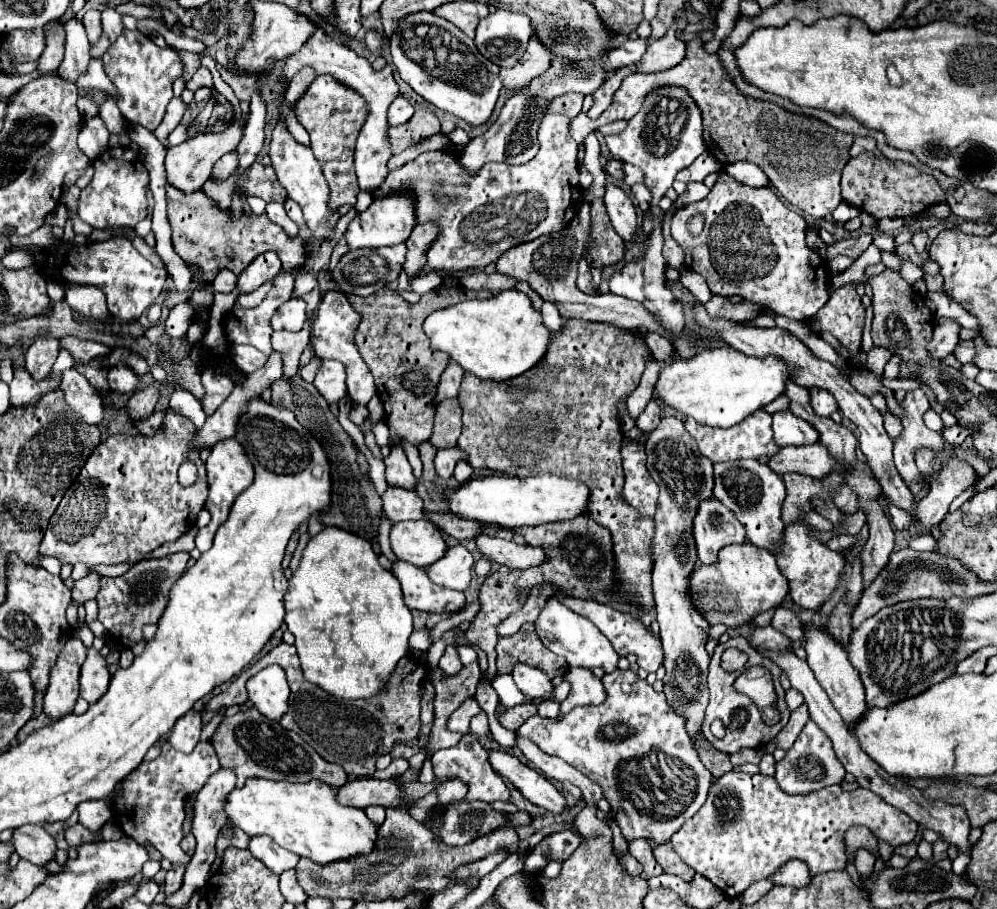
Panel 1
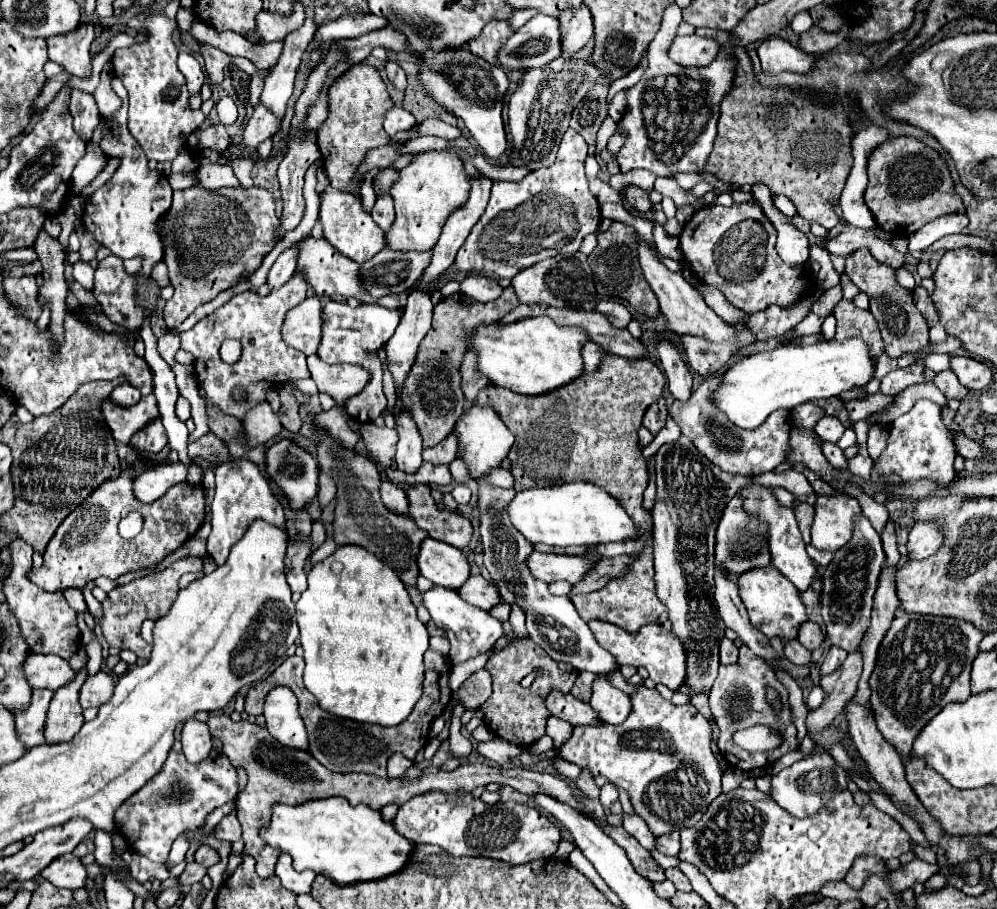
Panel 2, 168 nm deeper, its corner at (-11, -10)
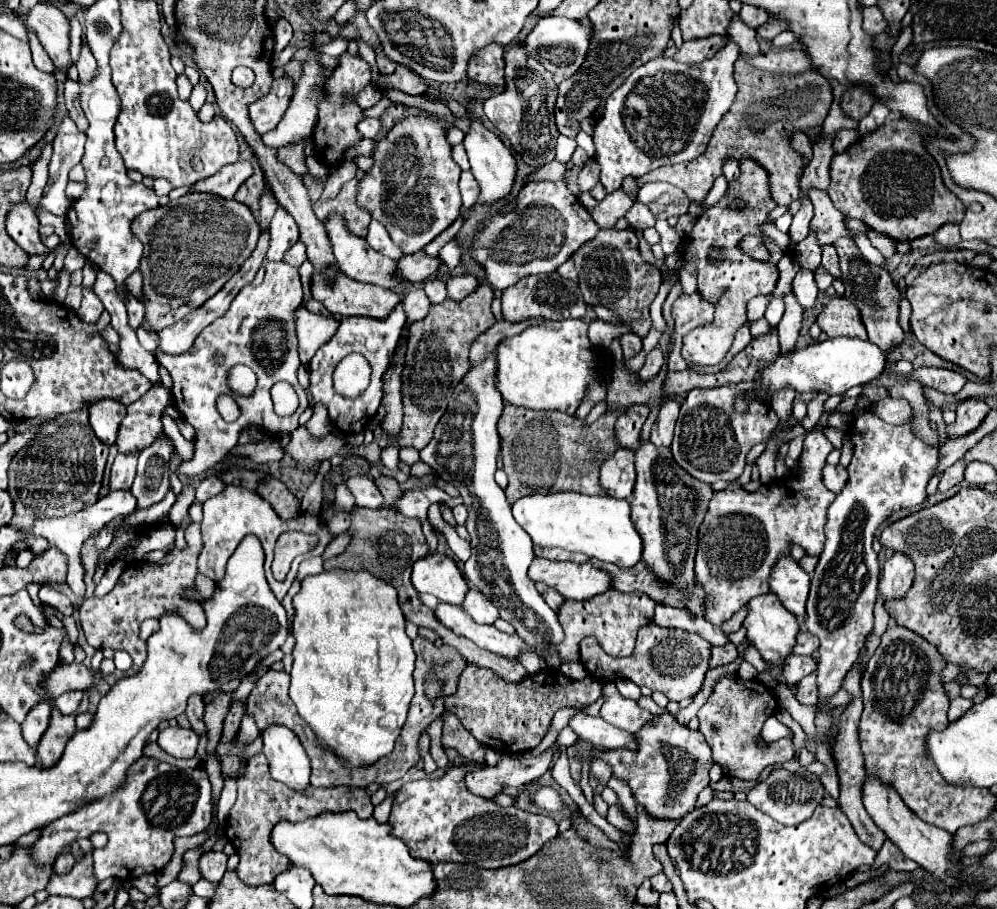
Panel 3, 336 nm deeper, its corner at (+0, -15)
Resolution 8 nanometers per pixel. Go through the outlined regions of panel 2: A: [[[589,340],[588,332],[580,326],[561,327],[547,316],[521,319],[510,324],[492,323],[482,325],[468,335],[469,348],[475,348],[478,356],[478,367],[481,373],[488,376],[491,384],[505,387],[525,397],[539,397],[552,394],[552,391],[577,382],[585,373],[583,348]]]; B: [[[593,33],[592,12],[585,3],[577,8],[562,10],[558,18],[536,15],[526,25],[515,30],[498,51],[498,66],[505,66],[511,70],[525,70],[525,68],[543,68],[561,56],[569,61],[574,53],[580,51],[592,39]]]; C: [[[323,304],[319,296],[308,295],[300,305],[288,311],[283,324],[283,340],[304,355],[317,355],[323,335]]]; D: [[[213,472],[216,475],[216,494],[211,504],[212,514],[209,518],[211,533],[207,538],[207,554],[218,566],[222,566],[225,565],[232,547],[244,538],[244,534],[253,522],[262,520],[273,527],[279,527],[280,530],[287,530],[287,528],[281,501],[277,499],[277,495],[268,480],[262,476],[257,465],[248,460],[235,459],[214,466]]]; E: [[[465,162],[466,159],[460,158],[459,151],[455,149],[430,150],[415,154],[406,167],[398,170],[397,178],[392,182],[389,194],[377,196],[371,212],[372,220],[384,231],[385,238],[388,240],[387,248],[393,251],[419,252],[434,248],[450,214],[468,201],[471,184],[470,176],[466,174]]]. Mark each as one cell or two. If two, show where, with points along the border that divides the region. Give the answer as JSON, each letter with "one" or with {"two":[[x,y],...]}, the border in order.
{"A":"one","B":{"two":[[558,18],[562,29],[561,43],[563,55]]},"C":"one","D":"one","E":{"two":[[389,193],[394,208],[394,219],[390,230],[385,234]]}}

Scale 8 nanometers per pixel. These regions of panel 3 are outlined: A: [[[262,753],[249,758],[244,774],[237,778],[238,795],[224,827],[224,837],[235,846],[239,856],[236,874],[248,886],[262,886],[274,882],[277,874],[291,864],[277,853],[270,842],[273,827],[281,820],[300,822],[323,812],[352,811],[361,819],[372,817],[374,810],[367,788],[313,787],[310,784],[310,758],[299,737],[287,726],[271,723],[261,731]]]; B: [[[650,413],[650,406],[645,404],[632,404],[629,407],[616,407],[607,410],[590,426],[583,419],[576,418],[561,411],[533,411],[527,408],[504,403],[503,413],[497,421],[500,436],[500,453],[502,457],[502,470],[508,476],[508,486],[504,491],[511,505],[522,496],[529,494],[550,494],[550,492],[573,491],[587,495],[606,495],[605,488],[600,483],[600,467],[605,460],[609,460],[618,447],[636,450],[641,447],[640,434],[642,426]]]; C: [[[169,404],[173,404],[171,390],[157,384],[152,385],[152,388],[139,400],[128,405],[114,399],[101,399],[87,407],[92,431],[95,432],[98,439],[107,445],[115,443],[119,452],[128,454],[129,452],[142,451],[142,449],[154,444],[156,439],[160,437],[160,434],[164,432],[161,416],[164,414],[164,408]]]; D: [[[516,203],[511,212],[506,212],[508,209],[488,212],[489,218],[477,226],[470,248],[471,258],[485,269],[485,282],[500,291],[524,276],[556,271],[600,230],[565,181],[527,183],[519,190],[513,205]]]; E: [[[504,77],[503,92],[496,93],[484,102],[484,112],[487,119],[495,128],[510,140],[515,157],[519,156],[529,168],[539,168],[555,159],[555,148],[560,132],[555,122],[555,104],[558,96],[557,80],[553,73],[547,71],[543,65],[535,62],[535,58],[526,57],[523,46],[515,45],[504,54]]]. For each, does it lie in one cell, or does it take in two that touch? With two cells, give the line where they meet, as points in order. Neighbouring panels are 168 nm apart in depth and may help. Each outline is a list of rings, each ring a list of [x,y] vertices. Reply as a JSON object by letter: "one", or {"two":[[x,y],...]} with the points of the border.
{"A":{"two":[[261,753],[268,763],[269,774],[274,779],[294,790],[303,790],[309,783]]},"B":{"two":[[627,407],[613,425],[613,431],[619,445]]},"C":{"two":[[127,405],[126,413],[117,428],[115,442]]},"D":"one","E":"one"}

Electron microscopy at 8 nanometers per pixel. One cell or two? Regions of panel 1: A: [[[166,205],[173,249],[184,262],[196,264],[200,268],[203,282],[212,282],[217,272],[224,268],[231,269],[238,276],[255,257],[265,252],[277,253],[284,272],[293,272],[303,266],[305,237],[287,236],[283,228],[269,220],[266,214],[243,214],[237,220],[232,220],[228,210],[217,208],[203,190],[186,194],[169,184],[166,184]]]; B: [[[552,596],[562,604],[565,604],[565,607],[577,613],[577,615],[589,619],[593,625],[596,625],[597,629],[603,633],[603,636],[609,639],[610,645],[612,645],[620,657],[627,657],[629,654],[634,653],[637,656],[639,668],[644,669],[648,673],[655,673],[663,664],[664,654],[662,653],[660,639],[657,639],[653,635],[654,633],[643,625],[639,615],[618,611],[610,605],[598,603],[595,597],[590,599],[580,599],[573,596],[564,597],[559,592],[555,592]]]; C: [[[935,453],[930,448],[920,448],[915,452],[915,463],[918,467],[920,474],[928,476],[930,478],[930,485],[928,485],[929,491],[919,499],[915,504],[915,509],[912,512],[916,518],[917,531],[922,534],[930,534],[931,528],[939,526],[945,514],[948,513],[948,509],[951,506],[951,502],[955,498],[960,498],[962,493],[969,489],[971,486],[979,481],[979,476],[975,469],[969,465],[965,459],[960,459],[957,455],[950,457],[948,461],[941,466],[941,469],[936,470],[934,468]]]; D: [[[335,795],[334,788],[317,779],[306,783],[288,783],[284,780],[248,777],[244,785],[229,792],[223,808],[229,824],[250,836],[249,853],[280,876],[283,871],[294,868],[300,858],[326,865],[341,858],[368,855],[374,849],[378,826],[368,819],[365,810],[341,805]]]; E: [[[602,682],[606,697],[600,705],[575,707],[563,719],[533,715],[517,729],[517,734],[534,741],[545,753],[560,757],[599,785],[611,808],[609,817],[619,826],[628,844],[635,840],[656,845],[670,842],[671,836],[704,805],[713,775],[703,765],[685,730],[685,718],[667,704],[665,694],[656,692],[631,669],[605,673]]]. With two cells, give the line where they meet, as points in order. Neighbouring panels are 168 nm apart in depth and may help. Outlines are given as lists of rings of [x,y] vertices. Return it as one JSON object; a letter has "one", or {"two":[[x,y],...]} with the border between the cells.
{"A":"one","B":"one","C":"one","D":{"two":[[250,836],[257,834],[270,836],[283,848],[293,852],[299,858]]},"E":"one"}

